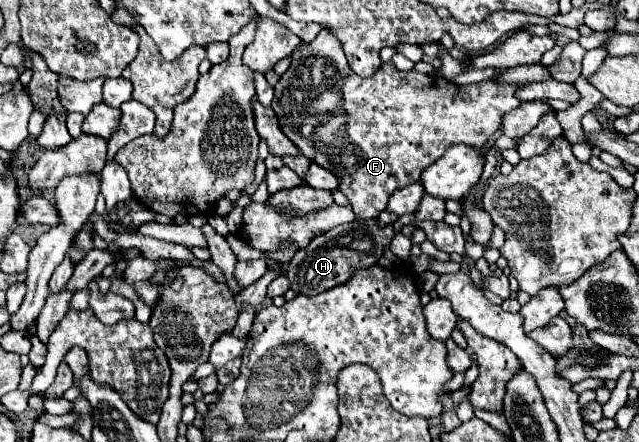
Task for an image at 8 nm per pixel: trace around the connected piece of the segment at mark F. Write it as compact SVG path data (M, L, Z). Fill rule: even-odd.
M321 31L315 41L303 43L293 53L291 67L275 85L271 107L279 117L283 133L291 137L307 159L335 173L341 181L339 191L349 197L355 215L359 219L369 219L385 211L387 199L395 189L419 181L421 173L435 163L449 145L465 143L481 149L483 143L501 127L503 115L521 105L515 99L517 87L519 85L501 85L495 81L455 85L443 77L419 73L415 69L401 73L393 63L385 63L373 77L361 79L349 69L337 39L329 31Z

